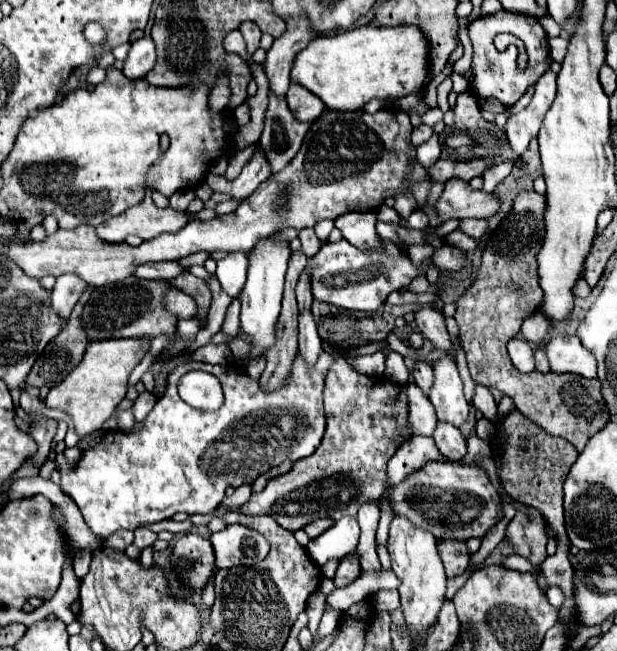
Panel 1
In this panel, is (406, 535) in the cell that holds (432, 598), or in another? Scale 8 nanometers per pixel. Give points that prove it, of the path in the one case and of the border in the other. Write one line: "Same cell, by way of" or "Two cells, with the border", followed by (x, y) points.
Same cell, by way of (419, 591), (414, 564)

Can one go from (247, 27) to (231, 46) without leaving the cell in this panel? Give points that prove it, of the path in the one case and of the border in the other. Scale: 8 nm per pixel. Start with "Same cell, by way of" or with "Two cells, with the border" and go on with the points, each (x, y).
Two cells, with the border (238, 29), (242, 33), (242, 36), (244, 37), (248, 58)

